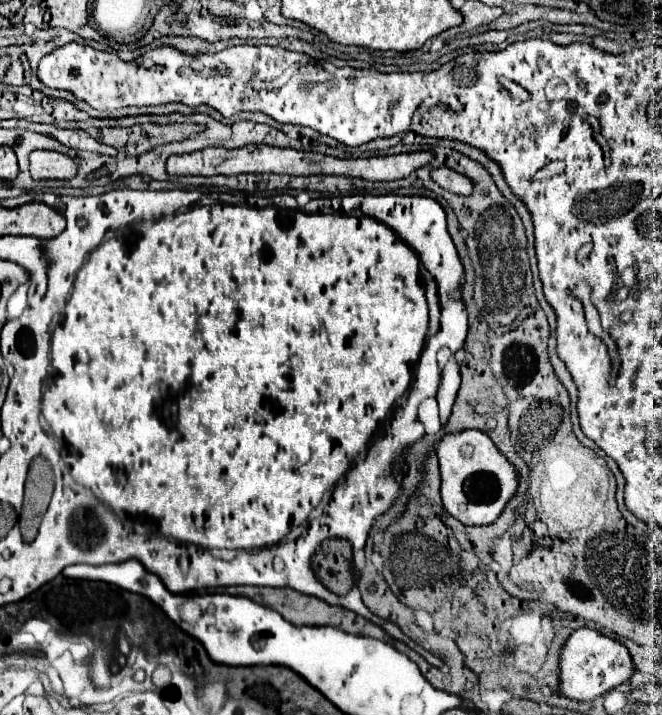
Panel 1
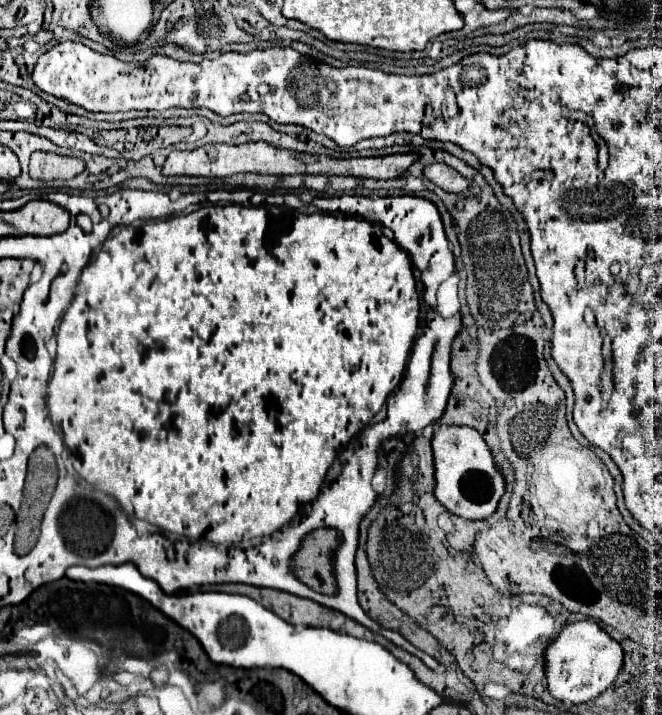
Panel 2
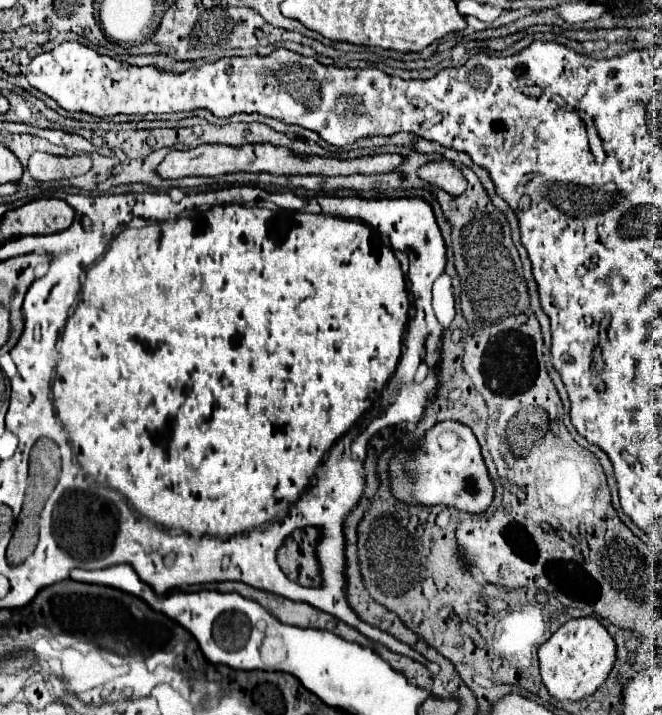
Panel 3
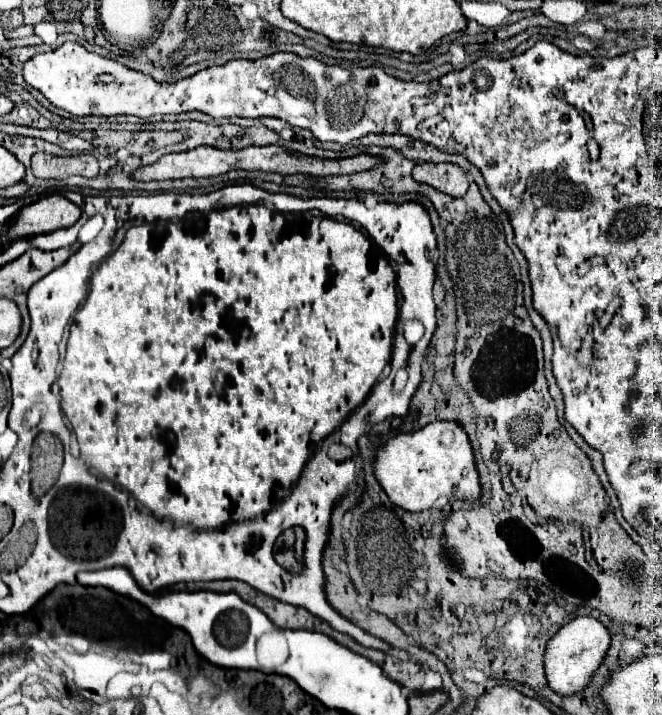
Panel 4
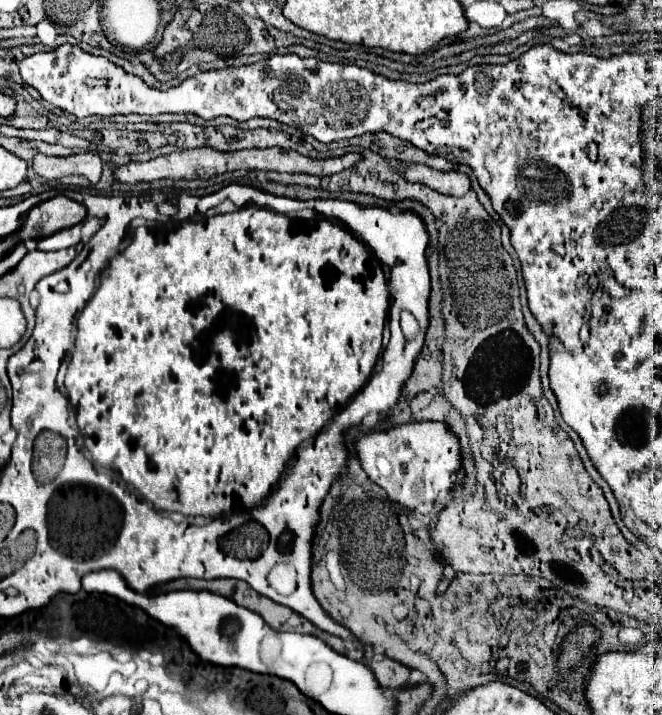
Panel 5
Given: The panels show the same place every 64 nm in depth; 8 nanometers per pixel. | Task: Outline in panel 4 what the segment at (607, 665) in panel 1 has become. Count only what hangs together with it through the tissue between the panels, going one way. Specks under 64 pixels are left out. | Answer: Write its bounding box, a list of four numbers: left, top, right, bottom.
[546,616,610,694]

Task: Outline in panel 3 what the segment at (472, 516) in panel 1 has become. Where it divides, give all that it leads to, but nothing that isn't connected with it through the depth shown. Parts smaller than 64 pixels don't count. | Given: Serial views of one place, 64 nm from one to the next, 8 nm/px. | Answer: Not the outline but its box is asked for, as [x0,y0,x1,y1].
[388,422,494,514]

